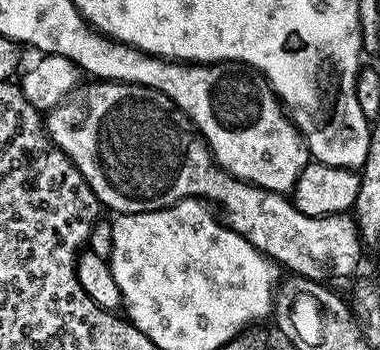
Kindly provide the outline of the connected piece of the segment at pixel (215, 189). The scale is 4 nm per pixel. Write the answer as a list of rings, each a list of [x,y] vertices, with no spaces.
[[[91,81],[86,85],[80,86],[78,90],[67,96],[63,102],[58,103],[51,111],[46,112],[45,126],[51,140],[63,150],[69,157],[69,161],[73,161],[73,165],[81,173],[81,177],[85,177],[85,181],[89,185],[89,189],[93,189],[93,193],[99,199],[100,204],[104,208],[107,207],[114,213],[119,215],[132,215],[133,213],[145,213],[146,211],[156,211],[157,209],[165,209],[172,207],[174,203],[180,203],[182,199],[201,199],[208,204],[214,205],[221,212],[221,218],[228,227],[233,228],[241,237],[245,237],[245,241],[250,243],[262,251],[268,259],[274,259],[280,268],[286,269],[291,263],[291,254],[299,255],[299,267],[301,275],[306,279],[314,279],[316,281],[331,281],[327,279],[343,279],[346,275],[351,275],[359,267],[359,247],[361,248],[361,240],[359,237],[359,228],[350,214],[341,215],[322,215],[321,217],[309,217],[305,213],[301,213],[294,207],[292,200],[287,195],[278,195],[272,191],[266,191],[260,187],[255,187],[251,183],[243,183],[237,177],[233,177],[229,172],[224,171],[211,155],[211,151],[207,148],[207,144],[203,142],[202,135],[191,126],[191,120],[187,118],[185,112],[173,101],[169,101],[169,97],[165,97],[165,93],[161,93],[157,89],[149,89],[141,85],[133,85],[132,83],[108,83],[106,81]]]

